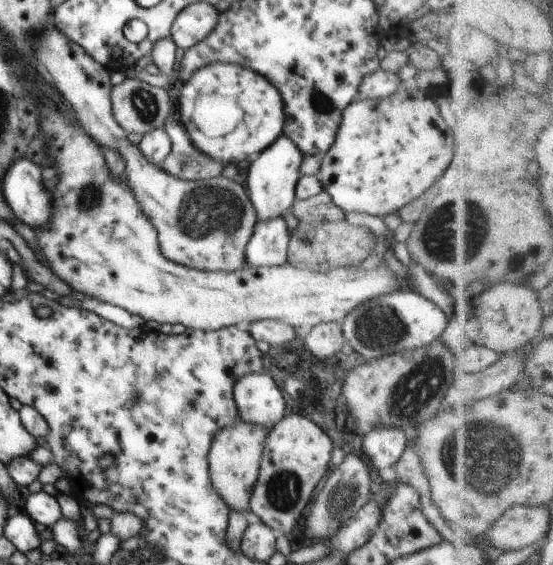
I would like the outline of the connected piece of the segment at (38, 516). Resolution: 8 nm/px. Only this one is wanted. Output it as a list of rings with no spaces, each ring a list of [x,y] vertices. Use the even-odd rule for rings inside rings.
[[[45,491],[31,493],[23,503],[22,512],[29,515],[37,526],[51,529],[59,519],[63,518],[59,501]]]

